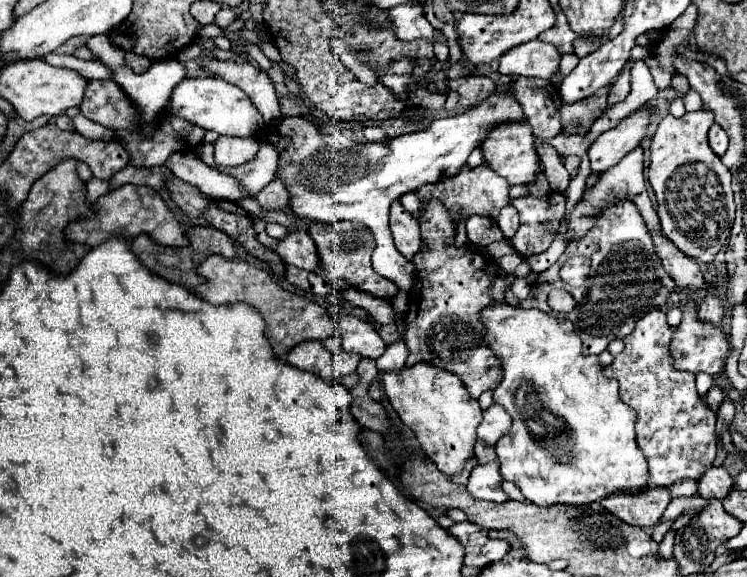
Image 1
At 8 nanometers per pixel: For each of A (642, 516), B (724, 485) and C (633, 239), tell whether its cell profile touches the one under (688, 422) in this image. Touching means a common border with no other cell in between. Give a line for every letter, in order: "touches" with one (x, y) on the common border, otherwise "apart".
A: touches (660, 486)
B: touches (704, 472)
C: touches (638, 320)

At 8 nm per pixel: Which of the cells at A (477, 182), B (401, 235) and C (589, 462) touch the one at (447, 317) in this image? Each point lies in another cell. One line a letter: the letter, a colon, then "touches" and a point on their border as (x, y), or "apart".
A: touches (444, 205)
B: touches (420, 239)
C: touches (497, 358)

